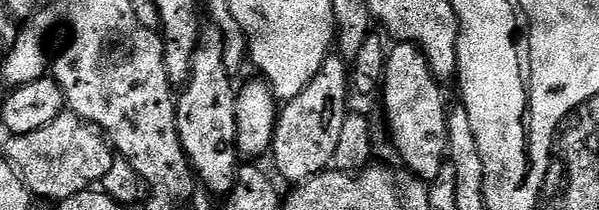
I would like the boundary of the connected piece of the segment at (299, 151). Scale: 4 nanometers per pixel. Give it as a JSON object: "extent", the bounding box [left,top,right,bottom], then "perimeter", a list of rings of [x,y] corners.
{"extent":[270,53,350,185],"perimeter":[[[332,53],[314,77],[314,81],[310,81],[310,85],[298,97],[287,100],[283,104],[276,121],[276,135],[272,138],[270,155],[276,158],[276,167],[280,170],[281,177],[289,179],[292,185],[305,183],[306,180],[312,179],[321,171],[327,171],[333,166],[338,141],[342,134],[342,125],[350,113],[348,87],[350,91],[349,64],[339,54]]]}

